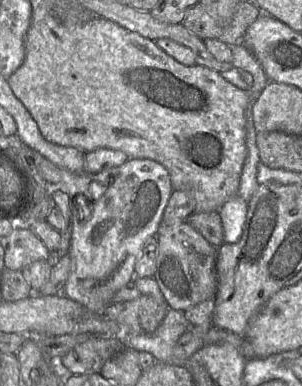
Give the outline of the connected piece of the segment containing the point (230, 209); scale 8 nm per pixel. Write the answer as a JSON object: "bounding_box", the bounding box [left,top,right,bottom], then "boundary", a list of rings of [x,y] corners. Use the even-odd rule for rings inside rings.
{"bounding_box":[218,195,247,243],"boundary":[[[236,195],[221,206],[218,214],[221,217],[224,243],[237,243],[243,234],[247,202],[240,195]]]}

